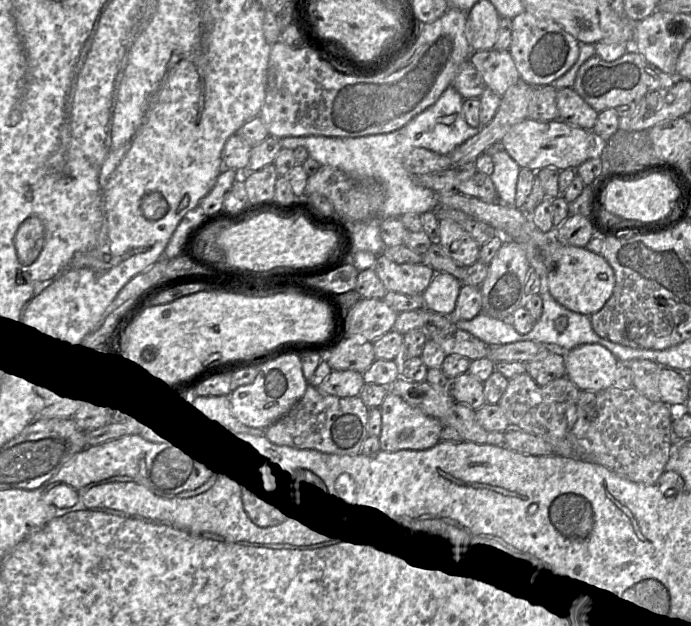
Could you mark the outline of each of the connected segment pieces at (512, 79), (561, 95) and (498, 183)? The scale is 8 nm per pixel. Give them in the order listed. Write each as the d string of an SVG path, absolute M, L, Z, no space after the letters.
M508 50L473 51L469 61L481 74L486 87L499 96L502 96L509 87L521 81L515 62Z
M573 88L557 90L556 101L559 120L588 131L594 128L599 113Z
M505 150L496 152L491 157L494 169L490 179L495 186L498 201L514 206L516 185L521 168Z

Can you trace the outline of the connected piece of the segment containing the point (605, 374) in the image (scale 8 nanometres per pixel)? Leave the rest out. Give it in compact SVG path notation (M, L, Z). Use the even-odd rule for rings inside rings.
M583 344L564 353L567 377L579 391L599 391L615 382L619 360L599 344Z

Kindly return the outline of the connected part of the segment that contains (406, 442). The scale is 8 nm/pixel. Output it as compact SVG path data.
M388 392L379 410L381 413L381 432L378 439L381 451L426 450L440 441L440 434L444 427L440 419L432 418L411 407L401 397Z

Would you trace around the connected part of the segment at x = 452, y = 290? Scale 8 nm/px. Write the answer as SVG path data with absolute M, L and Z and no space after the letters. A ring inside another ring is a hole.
M437 272L422 293L424 307L430 311L450 316L455 309L462 282L446 272Z

